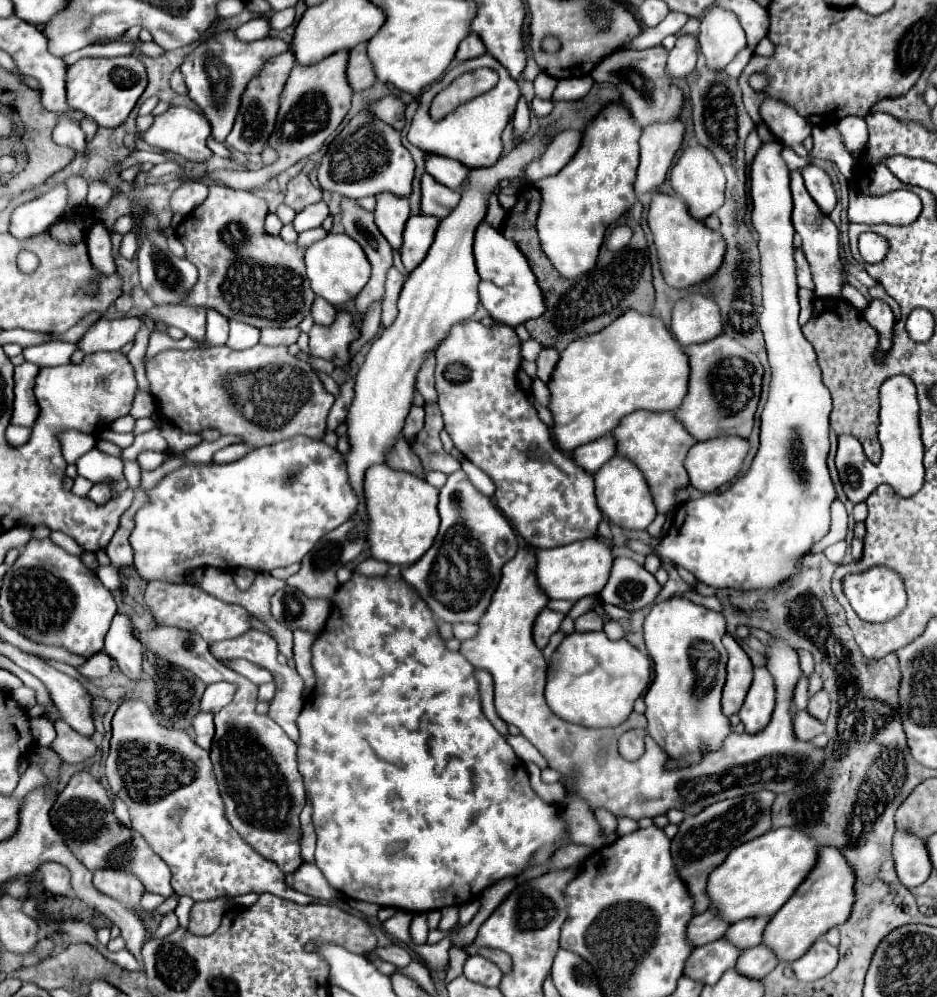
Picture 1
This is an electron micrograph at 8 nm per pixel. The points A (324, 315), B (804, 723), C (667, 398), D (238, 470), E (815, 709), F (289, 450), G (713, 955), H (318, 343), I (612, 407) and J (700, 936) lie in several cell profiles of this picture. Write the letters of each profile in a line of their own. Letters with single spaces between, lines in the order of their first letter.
A
B
C I
D F
E
G
H
J

